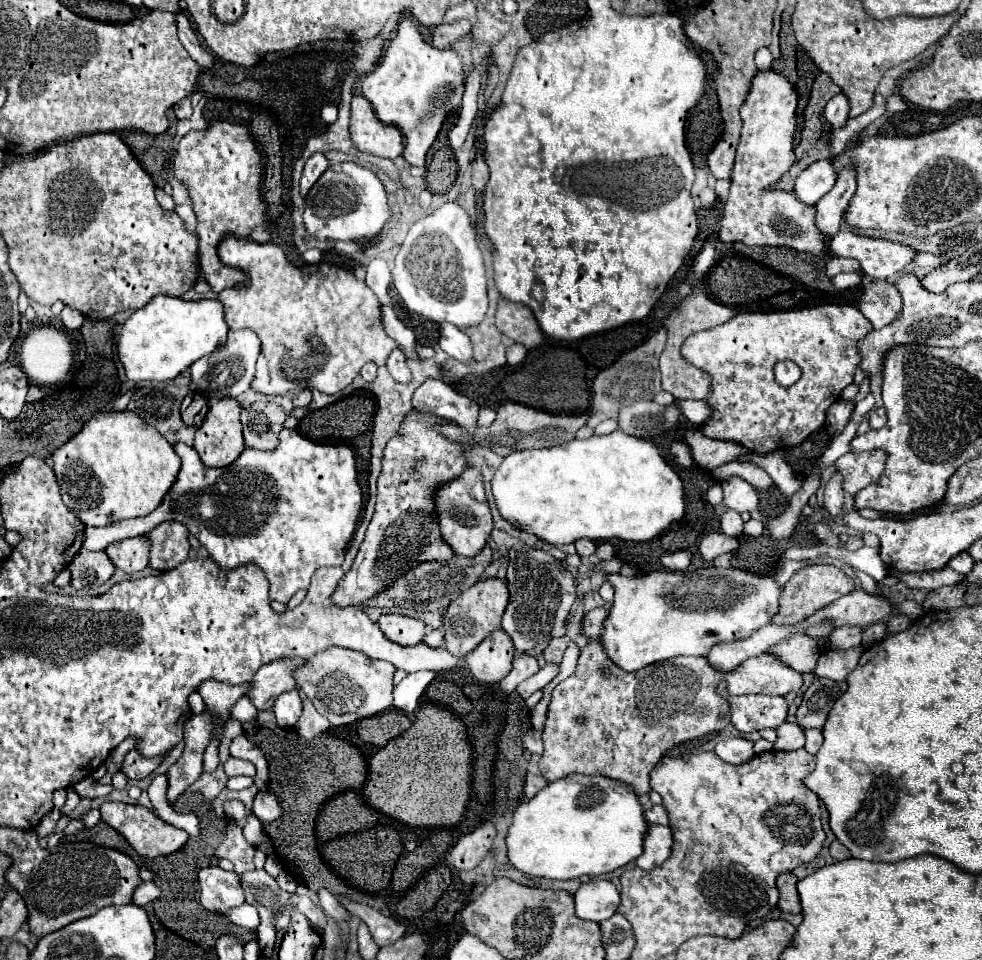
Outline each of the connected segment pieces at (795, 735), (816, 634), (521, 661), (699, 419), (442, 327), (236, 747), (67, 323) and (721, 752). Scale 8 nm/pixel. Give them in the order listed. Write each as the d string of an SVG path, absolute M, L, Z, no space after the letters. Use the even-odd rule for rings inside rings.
M783 722L775 732L777 732L777 740L775 740L775 744L773 744L775 750L789 752L789 750L799 750L799 748L805 746L803 728L801 728L799 724Z
M825 620L825 622L817 623L809 627L806 635L817 640L821 636L829 636L831 630L833 630L833 622L831 622L831 620Z
M517 654L515 660L513 660L511 672L499 682L499 690L501 690L503 694L511 694L519 682L527 680L527 678L533 676L537 670L539 670L539 664L537 664L537 658L535 658L535 656L529 656L529 654L521 656L521 654Z
M675 400L675 406L679 408L681 416L683 416L687 422L695 424L695 426L703 424L703 422L709 418L709 414L711 414L709 406L707 406L703 400L701 400L701 402L695 402L695 400Z
M437 322L437 324L439 324L439 346L441 346L441 350L447 352L455 360L471 362L473 352L471 352L469 336L449 322Z
M245 736L235 738L235 740L231 742L231 748L229 748L229 750L231 750L231 756L253 762L255 768L257 768L255 786L257 786L259 790L267 788L267 774L269 774L269 772L267 772L267 760L265 760L263 752L261 752L249 738L245 738Z
M63 308L63 312L61 312L61 322L67 330L79 330L83 320L85 320L85 316L73 308Z
M727 738L715 746L717 756L729 764L743 764L755 756L753 742L745 738Z

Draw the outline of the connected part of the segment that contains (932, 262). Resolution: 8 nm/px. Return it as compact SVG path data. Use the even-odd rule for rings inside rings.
M921 252L919 256L917 256L917 266L921 266L921 268L925 267L938 267L943 265L949 261L949 255L941 255L936 256L931 253Z

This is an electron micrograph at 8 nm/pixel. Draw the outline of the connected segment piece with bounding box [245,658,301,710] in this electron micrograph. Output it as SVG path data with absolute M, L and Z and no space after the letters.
M289 658L289 660L273 660L265 666L261 666L255 676L251 678L251 686L247 690L247 698L253 702L257 710L271 710L273 700L293 690L297 684L293 682L293 668L301 664L301 658Z

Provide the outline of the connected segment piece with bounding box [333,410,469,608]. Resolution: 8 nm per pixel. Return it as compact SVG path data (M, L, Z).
M411 410L403 420L401 432L387 444L383 470L377 478L375 514L351 570L343 576L333 594L337 606L361 606L397 576L405 574L413 564L425 560L449 560L453 556L453 550L441 540L437 528L433 494L435 486L457 478L469 464L463 458L463 448L459 444L445 440L433 430L433 426L441 422L445 420L439 416Z

